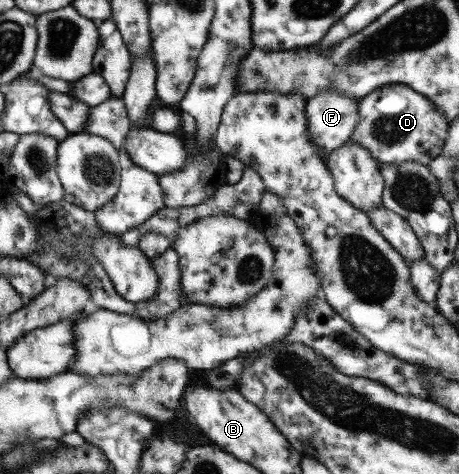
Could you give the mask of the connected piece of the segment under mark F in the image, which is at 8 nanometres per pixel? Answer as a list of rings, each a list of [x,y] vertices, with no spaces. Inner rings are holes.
[[[326,88],[306,99],[304,113],[310,141],[323,157],[339,148],[355,130],[357,98]]]

